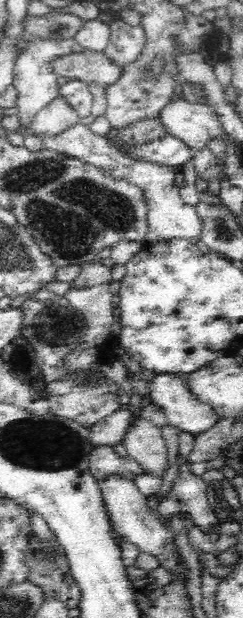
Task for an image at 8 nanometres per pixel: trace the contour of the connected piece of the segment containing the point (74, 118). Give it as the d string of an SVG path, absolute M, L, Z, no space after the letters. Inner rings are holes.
M59 93L48 105L38 110L29 127L32 133L59 134L79 120L75 109Z

